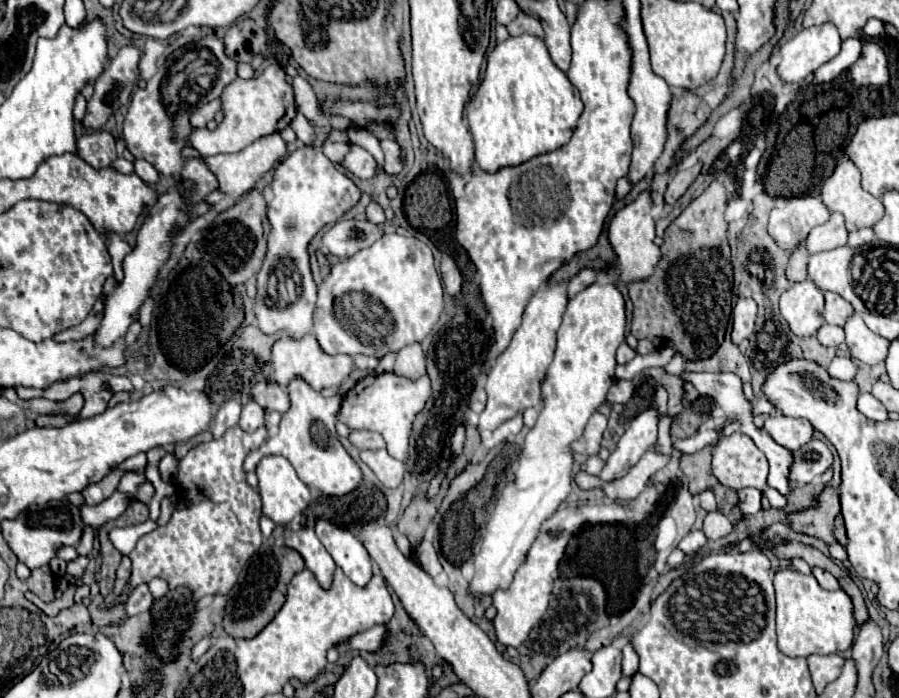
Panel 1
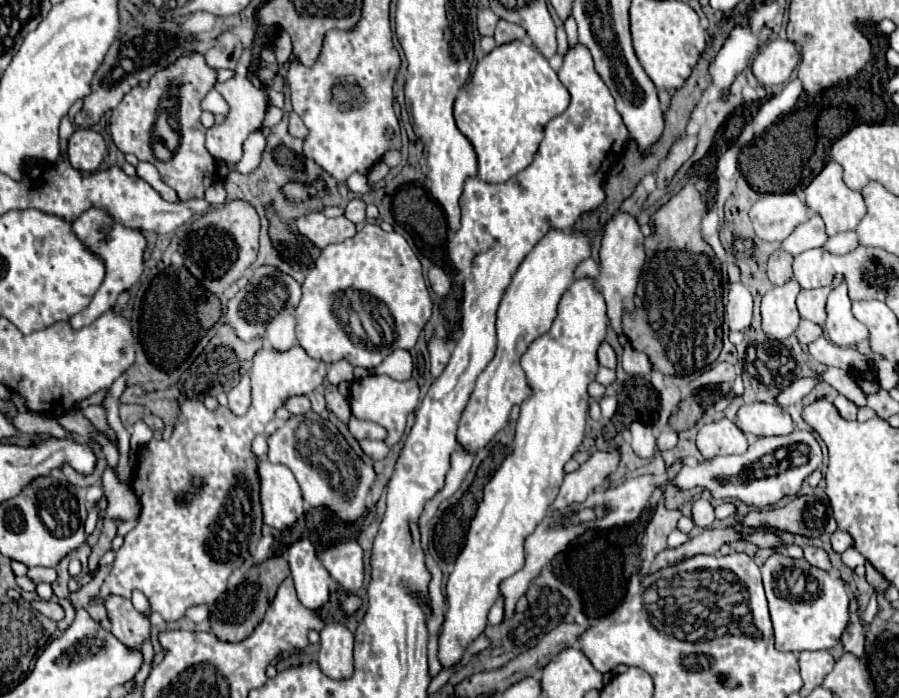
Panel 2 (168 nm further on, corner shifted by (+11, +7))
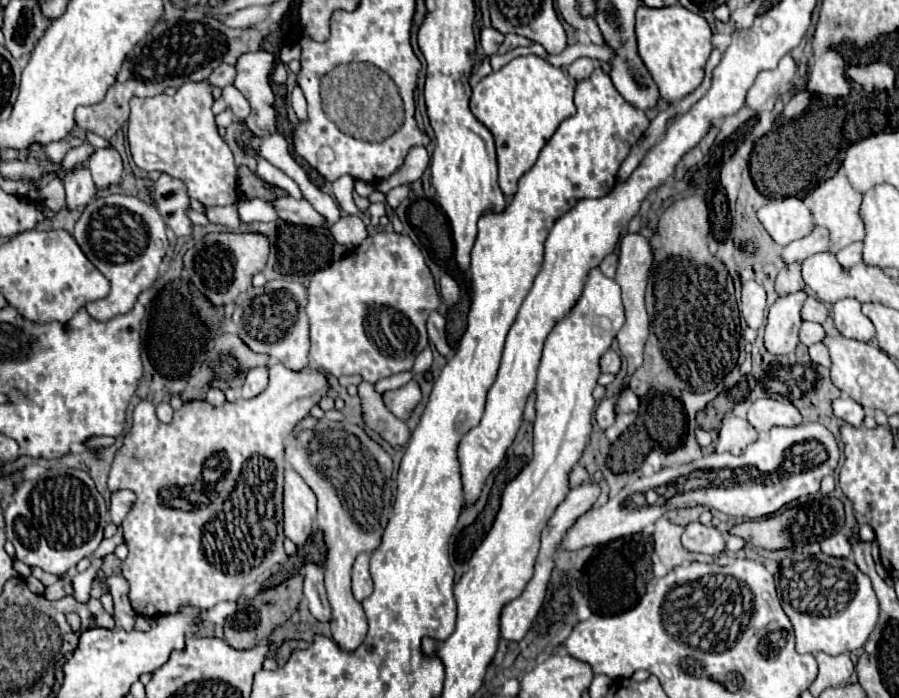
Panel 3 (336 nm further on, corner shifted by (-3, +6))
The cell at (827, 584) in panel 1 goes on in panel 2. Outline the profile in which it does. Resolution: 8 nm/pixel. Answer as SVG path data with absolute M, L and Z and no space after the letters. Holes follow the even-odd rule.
M804 547L804 559L818 569L824 569L824 571L832 569L828 553L822 547Z

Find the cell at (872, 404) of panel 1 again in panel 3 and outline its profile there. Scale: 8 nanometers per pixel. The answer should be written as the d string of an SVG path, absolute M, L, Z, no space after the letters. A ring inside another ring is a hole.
M840 396L832 402L834 414L838 418L842 418L844 422L852 424L852 426L862 426L864 422L864 410L862 406L858 406L858 402L854 402L850 396Z

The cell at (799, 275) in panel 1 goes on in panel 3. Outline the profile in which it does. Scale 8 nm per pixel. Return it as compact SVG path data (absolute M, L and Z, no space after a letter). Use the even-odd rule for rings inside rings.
M792 262L788 266L784 266L776 278L776 292L780 296L786 296L786 294L792 294L792 292L798 292L804 288L804 282L802 282L802 272L800 272L800 264L798 262Z

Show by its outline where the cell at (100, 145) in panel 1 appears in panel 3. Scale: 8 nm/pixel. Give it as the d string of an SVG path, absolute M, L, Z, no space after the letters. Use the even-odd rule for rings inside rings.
M96 148L96 152L88 158L88 168L92 172L92 180L96 188L108 188L110 184L120 182L122 174L122 158L116 148Z

